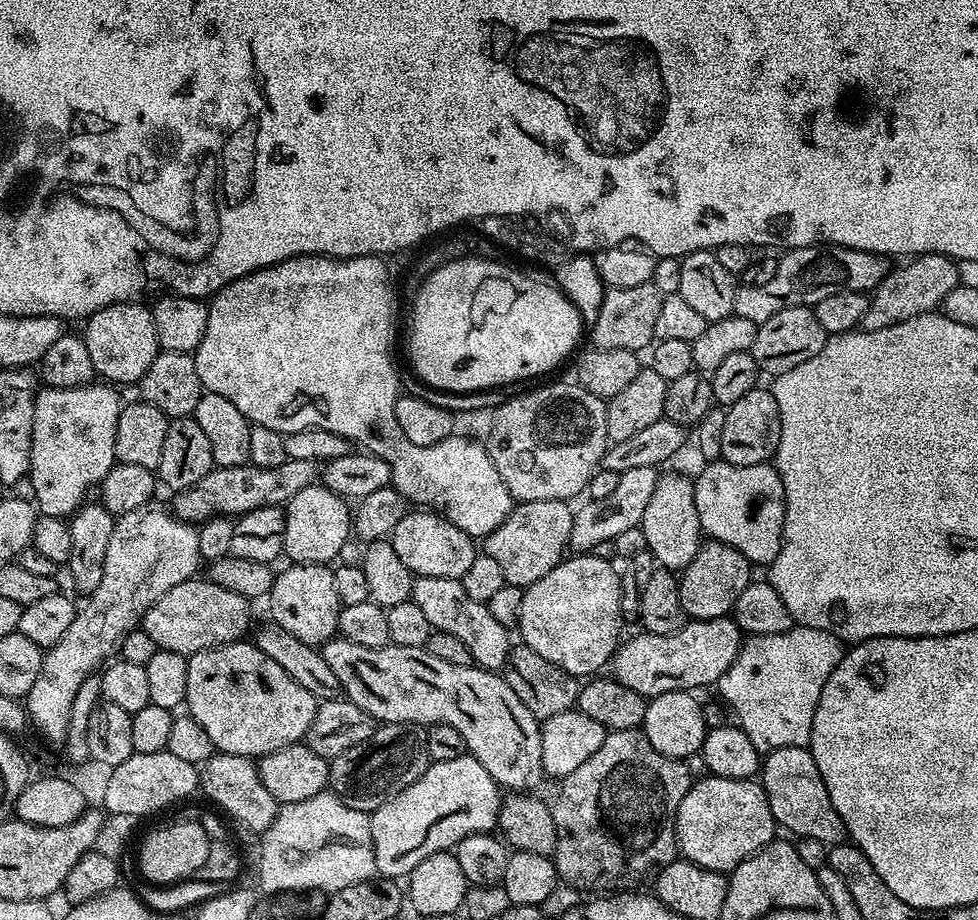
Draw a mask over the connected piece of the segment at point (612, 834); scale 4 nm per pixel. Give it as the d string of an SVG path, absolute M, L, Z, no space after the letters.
M631 728L630 730L618 730L617 732L608 732L605 735L602 746L574 770L574 774L563 777L559 781L560 793L556 796L556 804L551 805L554 826L556 827L556 848L553 850L551 857L556 863L556 874L561 881L564 880L572 888L577 888L580 892L596 892L592 894L619 894L625 890L636 890L647 882L655 881L656 875L660 873L670 861L677 859L678 845L676 842L676 811L678 806L682 806L682 798L686 798L689 788L694 781L688 773L684 760L675 760L666 754L658 754L654 746L644 737L640 728Z

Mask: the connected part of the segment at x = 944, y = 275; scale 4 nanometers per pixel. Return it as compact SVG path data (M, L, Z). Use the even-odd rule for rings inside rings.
M927 252L924 256L917 256L901 264L904 265L900 272L889 271L884 281L871 293L868 309L860 323L863 331L886 330L886 326L937 311L943 305L946 294L950 294L950 290L954 290L960 283L957 261L946 256Z

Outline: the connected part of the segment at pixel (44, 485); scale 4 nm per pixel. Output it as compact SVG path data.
M93 382L84 384L81 388L49 388L37 391L36 405L34 406L34 434L32 435L32 470L30 473L30 481L32 480L32 488L36 491L36 500L34 504L43 515L67 517L67 512L72 512L84 500L84 495L87 494L88 488L95 489L100 481L106 478L106 474L112 469L113 464L117 463L116 455L114 454L114 434L118 430L118 418L120 417L120 409L122 407L122 399L116 392L115 387L109 386L104 382Z

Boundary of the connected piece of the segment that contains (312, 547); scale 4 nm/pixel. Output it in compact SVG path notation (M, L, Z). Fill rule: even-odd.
M320 482L306 486L306 490L298 490L298 494L294 494L284 508L286 534L283 555L289 556L287 559L294 564L331 565L337 559L335 556L343 550L348 536L350 540L353 535L353 515L349 501L332 493Z

